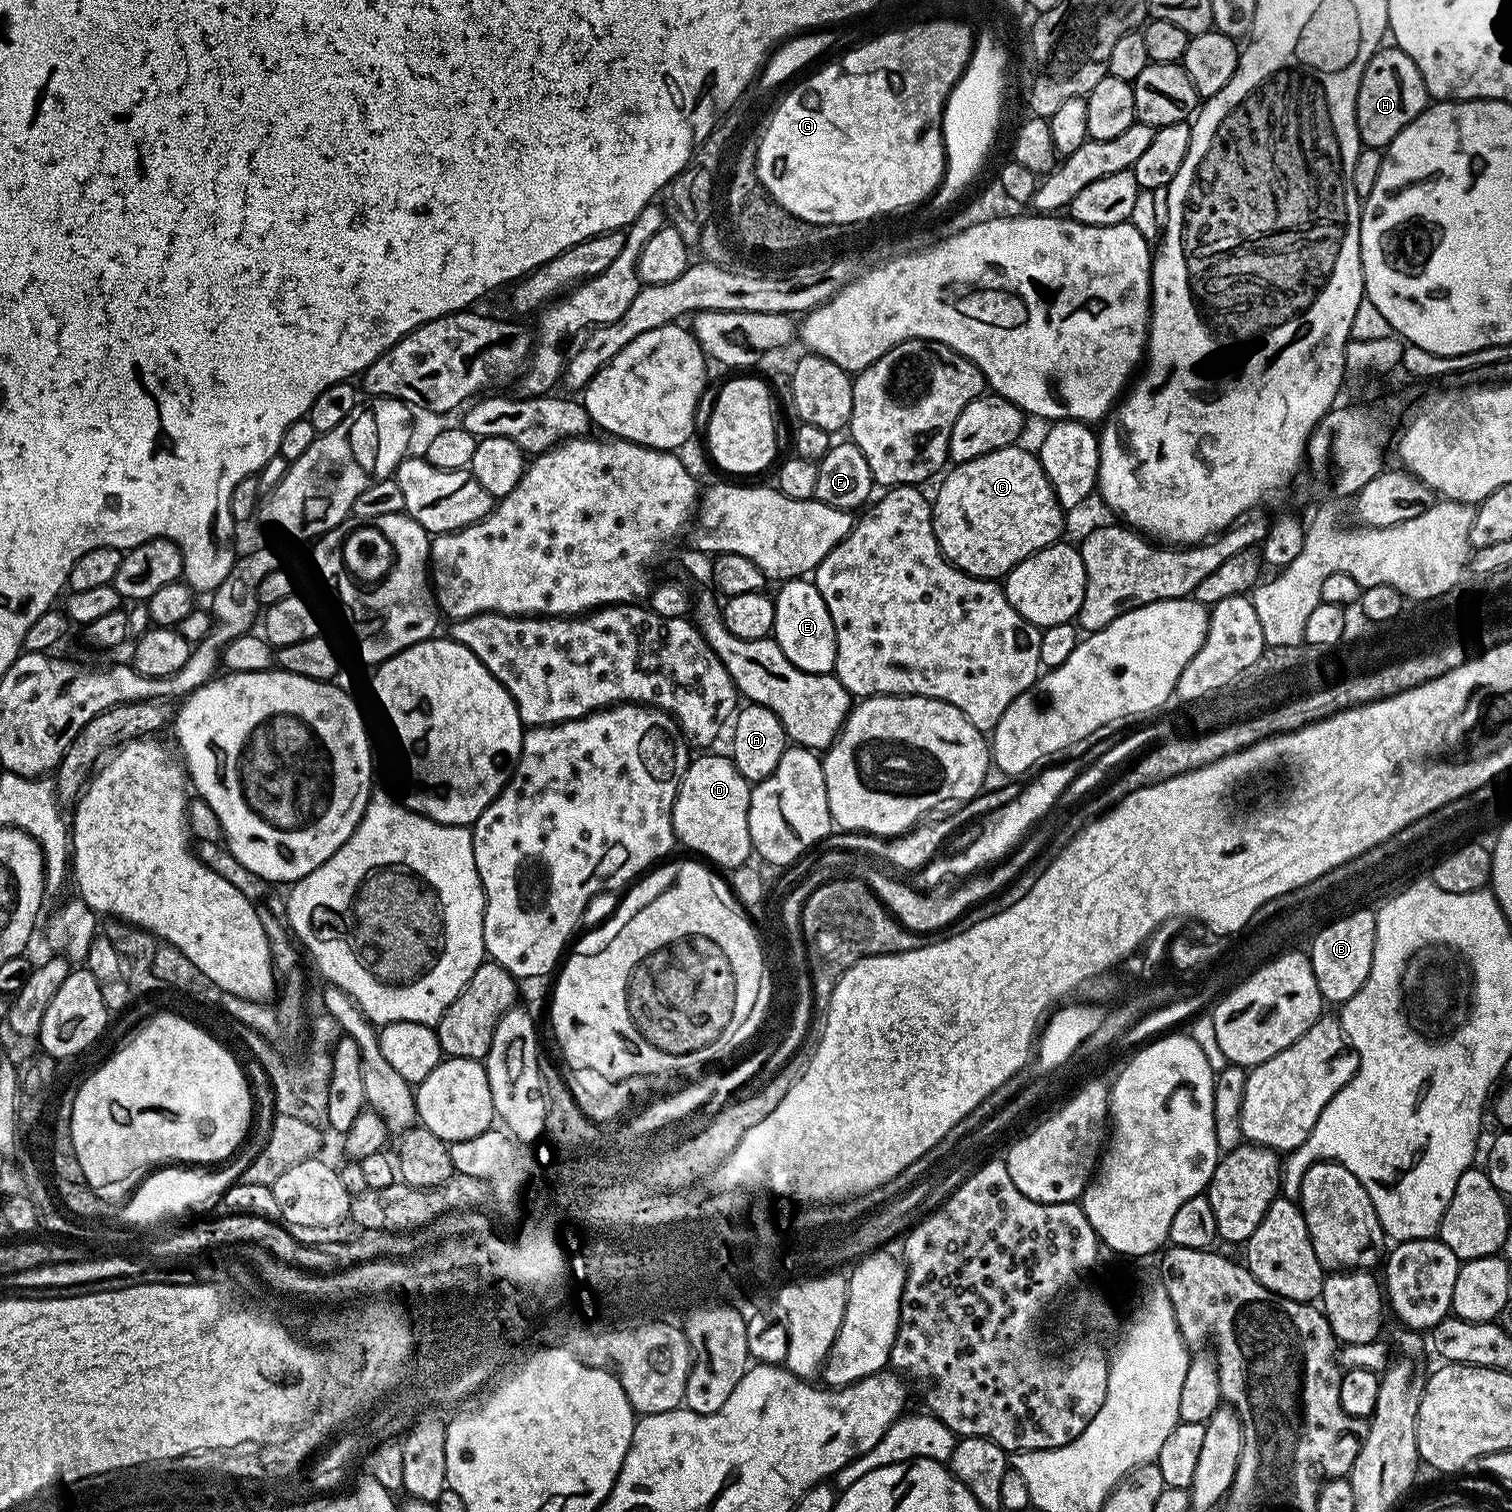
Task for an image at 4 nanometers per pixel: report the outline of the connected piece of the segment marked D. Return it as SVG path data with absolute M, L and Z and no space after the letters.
M700 754L697 760L695 757L684 771L672 807L672 829L676 831L677 841L697 852L700 855L697 857L713 865L721 864L716 866L724 870L739 868L749 863L754 852L748 825L752 788L748 779L736 769L731 755L704 755L708 754Z

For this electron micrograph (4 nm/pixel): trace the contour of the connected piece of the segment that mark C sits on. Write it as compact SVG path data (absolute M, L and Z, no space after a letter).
M1013 446L1011 448L1003 448L1002 450L994 450L985 456L974 458L970 462L962 462L947 469L948 477L940 484L940 489L936 492L936 500L931 501L932 506L932 525L934 526L934 534L938 546L942 550L942 554L946 557L955 568L961 568L967 576L977 576L983 580L999 581L1008 575L1008 572L1014 566L1018 566L1018 562L1022 562L1026 558L1030 558L1038 550L1048 548L1052 544L1057 543L1061 539L1060 536L1064 532L1064 516L1065 509L1061 508L1058 498L1054 494L1054 490L1050 486L1050 482L1046 478L1046 474L1040 465L1040 457L1035 451L1027 452L1021 446Z

